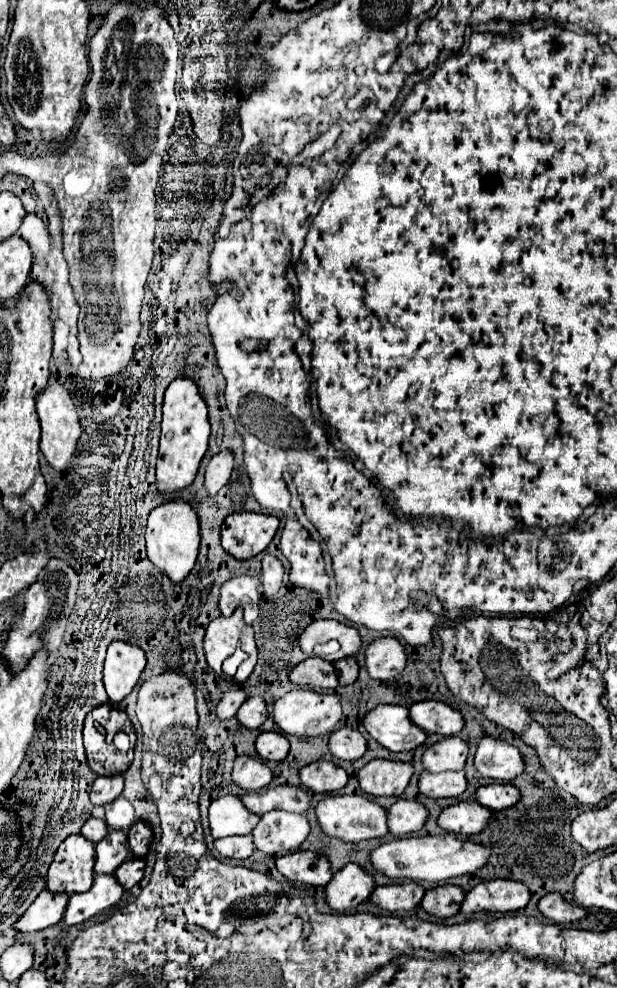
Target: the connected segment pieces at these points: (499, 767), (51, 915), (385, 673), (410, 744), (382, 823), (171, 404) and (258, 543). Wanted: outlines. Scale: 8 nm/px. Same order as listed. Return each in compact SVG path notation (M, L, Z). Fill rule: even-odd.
M484 737L476 749L474 767L482 777L508 783L524 771L524 761L514 745L492 737Z
M42 891L36 897L36 901L24 911L24 915L14 923L14 929L20 933L36 933L48 929L62 919L66 903L68 903L66 893L54 895L50 891Z
M380 637L366 649L366 671L372 679L392 679L406 667L406 653L398 639Z
M378 705L366 713L362 723L366 731L392 753L410 751L426 739L426 733L408 719L408 709L402 705Z
M328 795L316 805L316 817L318 817L318 825L328 837L336 837L350 843L382 837L388 833L386 811L374 801L366 799L364 795Z
M178 377L166 389L164 397L164 417L162 417L162 433L160 433L160 455L156 465L156 489L160 493L174 493L192 485L200 461L208 449L208 409L204 399L200 399L198 387L192 379Z
M232 513L222 523L222 547L236 559L250 559L264 551L280 521L262 513Z

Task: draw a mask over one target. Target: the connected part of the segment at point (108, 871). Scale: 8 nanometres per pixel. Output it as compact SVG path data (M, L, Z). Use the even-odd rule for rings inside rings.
M110 831L100 843L96 843L94 871L100 875L112 875L128 857L128 839L124 831Z

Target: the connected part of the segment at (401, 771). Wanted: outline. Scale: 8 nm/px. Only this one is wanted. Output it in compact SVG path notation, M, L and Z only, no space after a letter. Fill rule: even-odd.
M372 759L360 773L360 789L374 797L400 797L412 777L414 769L410 763L398 763L388 759Z

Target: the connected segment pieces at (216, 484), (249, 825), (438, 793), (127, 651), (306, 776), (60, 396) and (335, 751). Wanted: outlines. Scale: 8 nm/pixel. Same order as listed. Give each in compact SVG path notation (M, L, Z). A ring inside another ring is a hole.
M222 451L218 455L214 455L206 467L204 473L204 487L208 495L216 495L226 483L228 477L232 473L232 453L230 451Z
M224 795L212 801L208 819L212 837L218 839L230 835L248 835L256 827L260 817L244 809L236 795Z
M424 771L418 781L418 789L422 795L438 799L438 797L458 797L466 789L464 771L460 773L428 773Z
M124 641L108 645L104 663L104 687L112 703L120 703L138 683L146 665L144 651Z
M316 761L300 769L300 781L314 793L334 793L346 785L348 775L332 761Z
M48 385L44 391L40 391L40 395L36 399L36 409L38 409L40 425L42 425L40 451L56 471L62 471L62 469L66 469L66 465L76 449L76 441L82 433L72 395L66 389L62 389L62 385Z
M338 729L330 735L328 751L334 759L356 761L366 751L366 739L356 729Z

